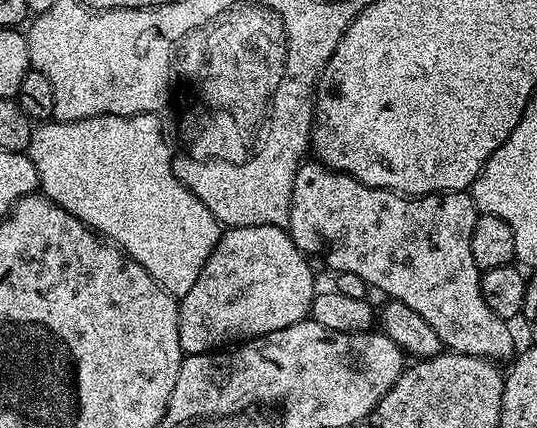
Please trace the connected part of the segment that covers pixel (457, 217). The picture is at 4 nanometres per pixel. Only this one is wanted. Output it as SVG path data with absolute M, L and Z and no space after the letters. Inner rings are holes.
M306 160L299 165L294 177L288 233L291 240L294 241L303 254L307 256L315 254L316 257L323 258L334 269L334 272L356 273L357 276L360 276L360 279L367 282L370 288L375 291L376 289L383 290L387 299L400 304L408 304L408 308L412 308L412 312L416 312L416 316L424 316L424 320L428 320L428 324L432 324L436 336L440 336L443 347L447 351L455 354L467 354L468 356L480 356L502 364L515 357L514 334L510 331L511 323L505 318L496 316L496 312L492 312L492 308L488 308L488 304L482 295L482 275L476 260L472 260L472 244L470 243L472 240L472 228L476 224L478 216L479 212L474 207L474 199L465 190L448 190L445 194L407 196L405 194L397 194L394 190L381 190L375 186L365 186L363 182L358 182L354 179L351 174L342 174L338 170L331 170L330 167L323 166L317 160L311 160L311 162Z

